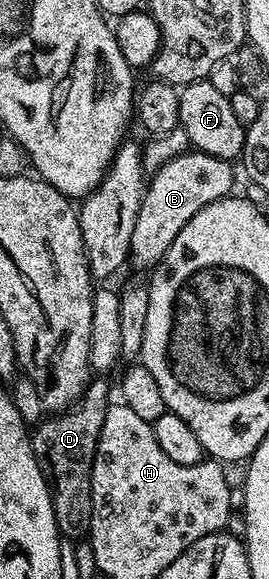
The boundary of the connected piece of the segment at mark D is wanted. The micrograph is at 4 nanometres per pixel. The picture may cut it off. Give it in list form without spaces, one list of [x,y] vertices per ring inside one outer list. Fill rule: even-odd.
[[[94,377],[87,382],[86,392],[68,411],[51,414],[33,428],[30,444],[36,461],[50,486],[52,509],[56,513],[58,533],[66,541],[82,541],[89,536],[92,521],[92,465],[98,452],[100,429],[110,387],[105,378]]]

